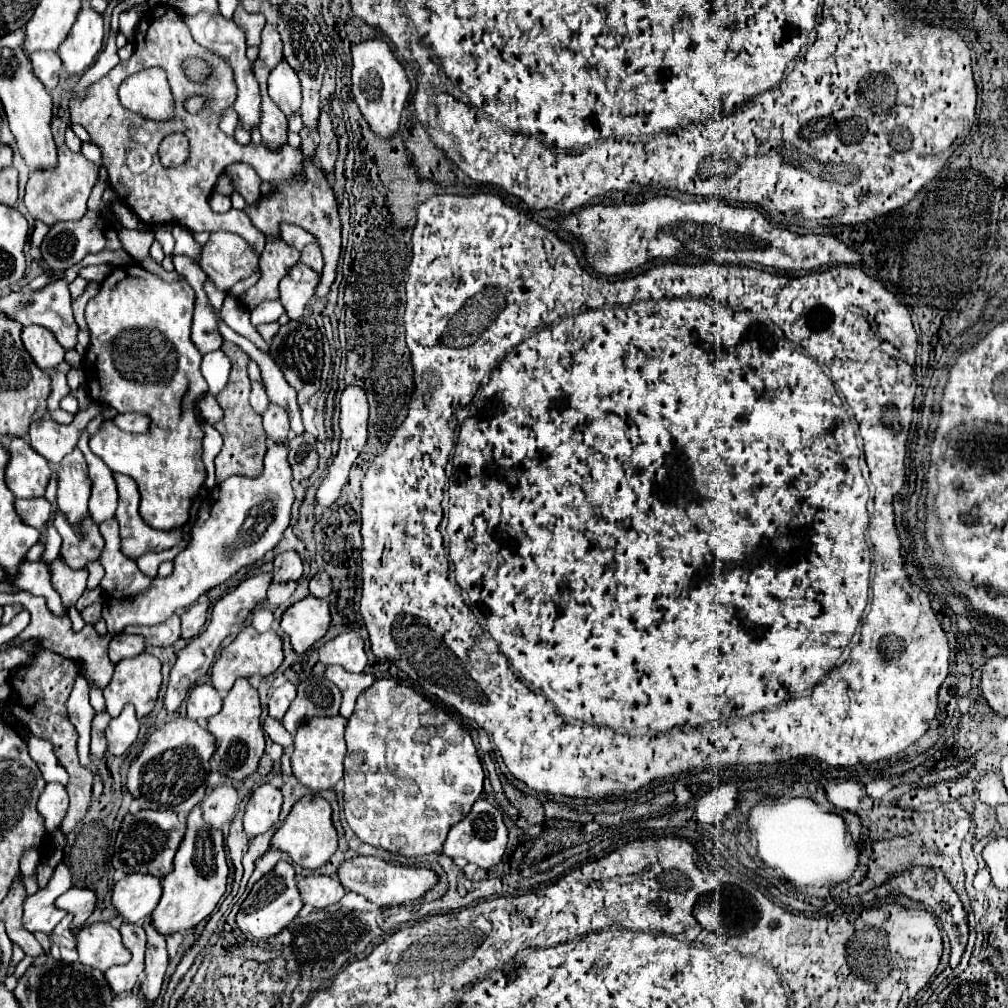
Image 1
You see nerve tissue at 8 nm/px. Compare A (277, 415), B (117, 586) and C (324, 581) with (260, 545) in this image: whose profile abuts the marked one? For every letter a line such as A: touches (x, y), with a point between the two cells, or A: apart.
A: touches (277, 443)
B: touches (132, 597)
C: apart

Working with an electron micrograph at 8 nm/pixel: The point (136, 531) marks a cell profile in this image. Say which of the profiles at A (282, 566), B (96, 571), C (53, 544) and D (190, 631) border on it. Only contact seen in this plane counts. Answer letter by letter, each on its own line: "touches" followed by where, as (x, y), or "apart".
A: apart
B: apart
C: apart
D: apart

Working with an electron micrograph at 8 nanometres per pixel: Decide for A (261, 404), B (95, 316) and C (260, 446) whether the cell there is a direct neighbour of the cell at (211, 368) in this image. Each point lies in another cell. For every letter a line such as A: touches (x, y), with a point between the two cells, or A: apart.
A: apart
B: touches (203, 376)
C: touches (229, 370)

